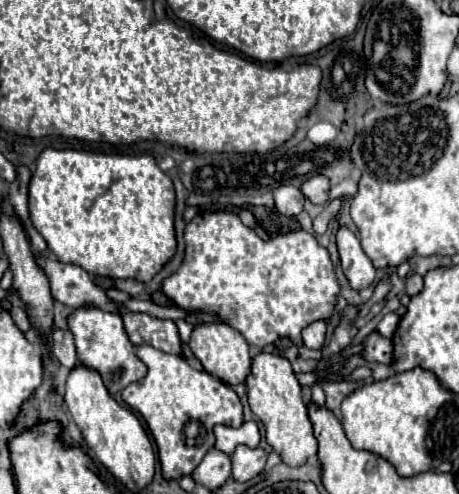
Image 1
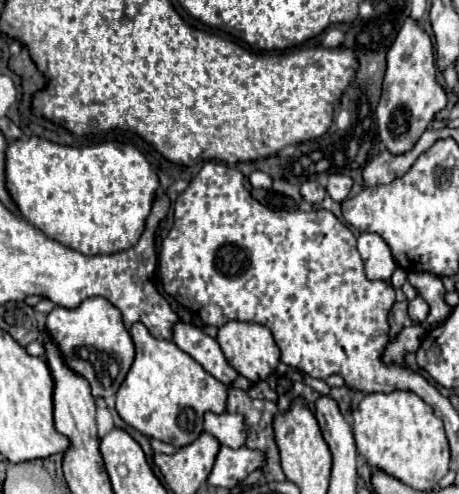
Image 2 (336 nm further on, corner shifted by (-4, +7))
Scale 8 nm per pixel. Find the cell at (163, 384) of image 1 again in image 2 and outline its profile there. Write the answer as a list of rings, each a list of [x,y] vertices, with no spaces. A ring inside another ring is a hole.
[[[137,322],[131,328],[137,354],[135,362],[117,390],[119,416],[141,434],[183,448],[195,442],[203,432],[203,414],[207,410],[223,414],[227,410],[227,396],[231,386],[207,374],[189,354],[181,352],[169,340],[153,338],[147,328]],[[191,410],[197,416],[191,416]]]

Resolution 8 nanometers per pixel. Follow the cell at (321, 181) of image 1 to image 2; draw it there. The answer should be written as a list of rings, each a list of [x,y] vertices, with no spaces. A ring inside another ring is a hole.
[[[331,174],[325,188],[327,188],[327,194],[335,202],[343,202],[347,198],[351,186],[353,186],[353,180],[349,176],[345,176],[345,174]]]

